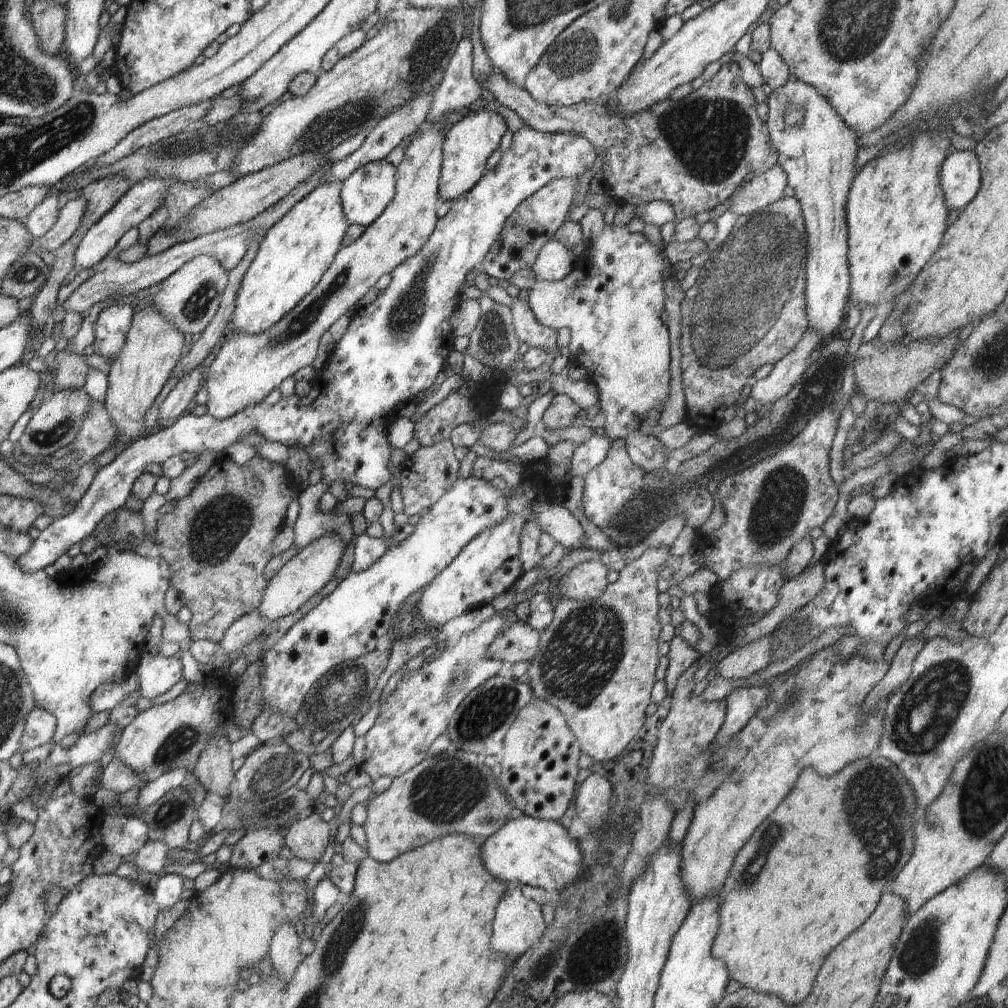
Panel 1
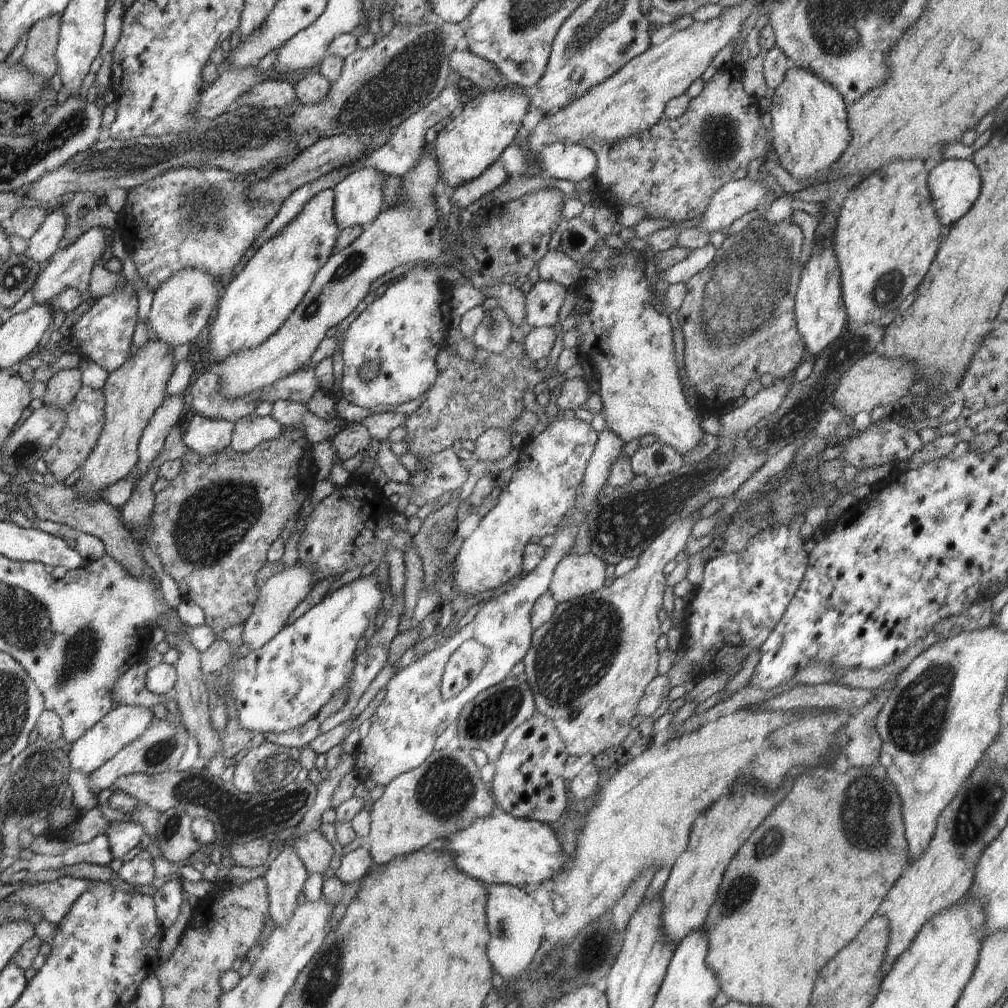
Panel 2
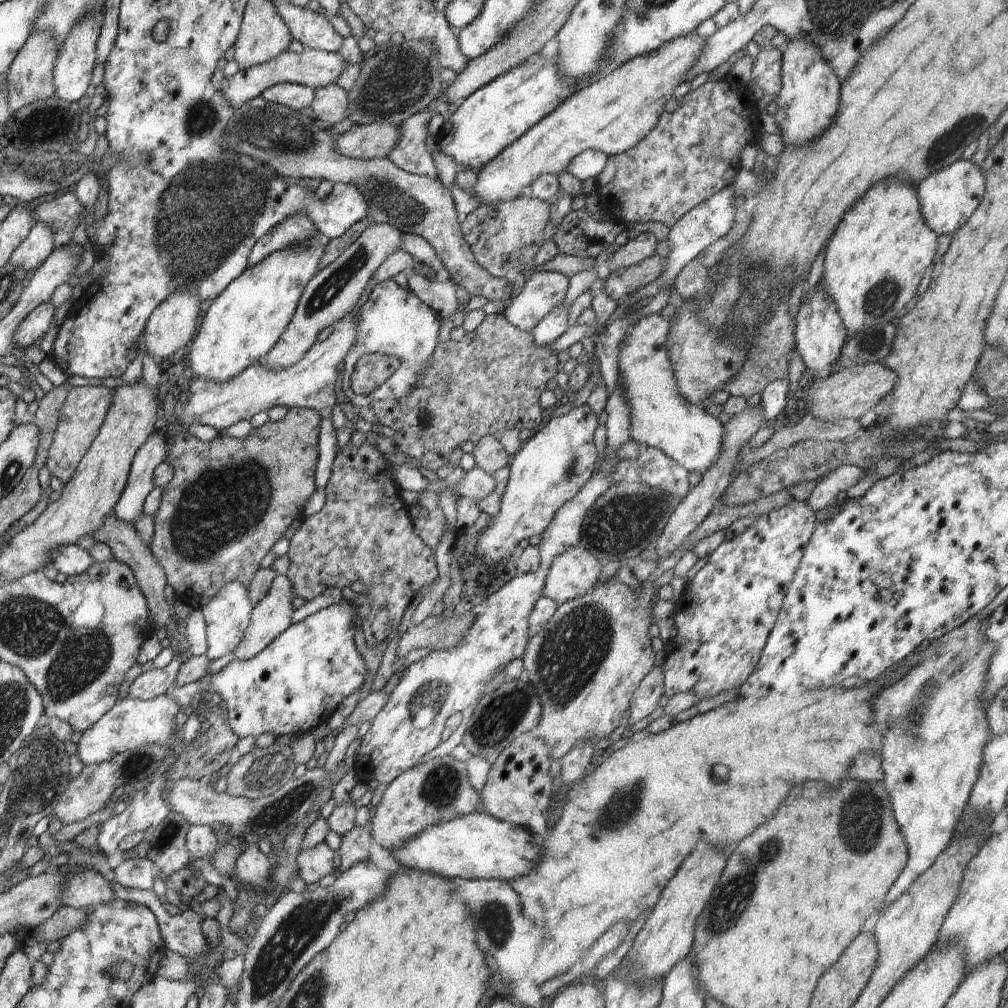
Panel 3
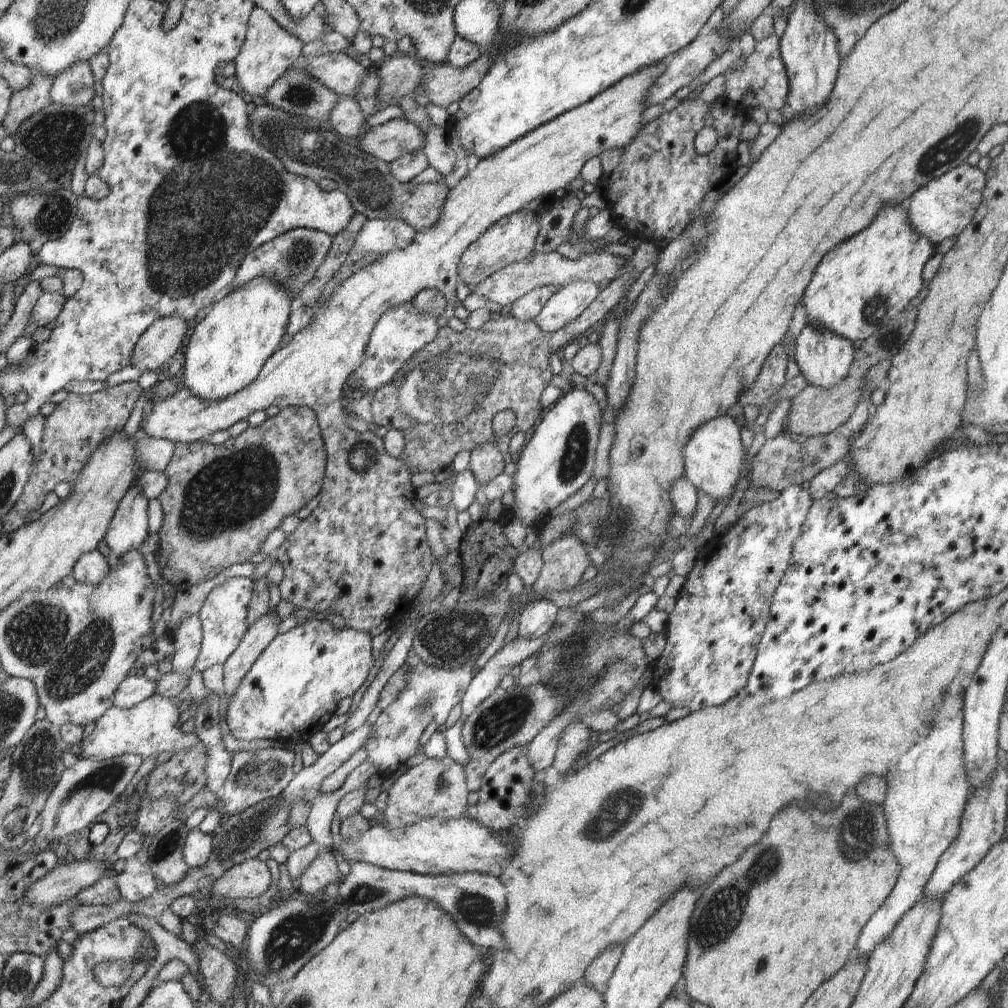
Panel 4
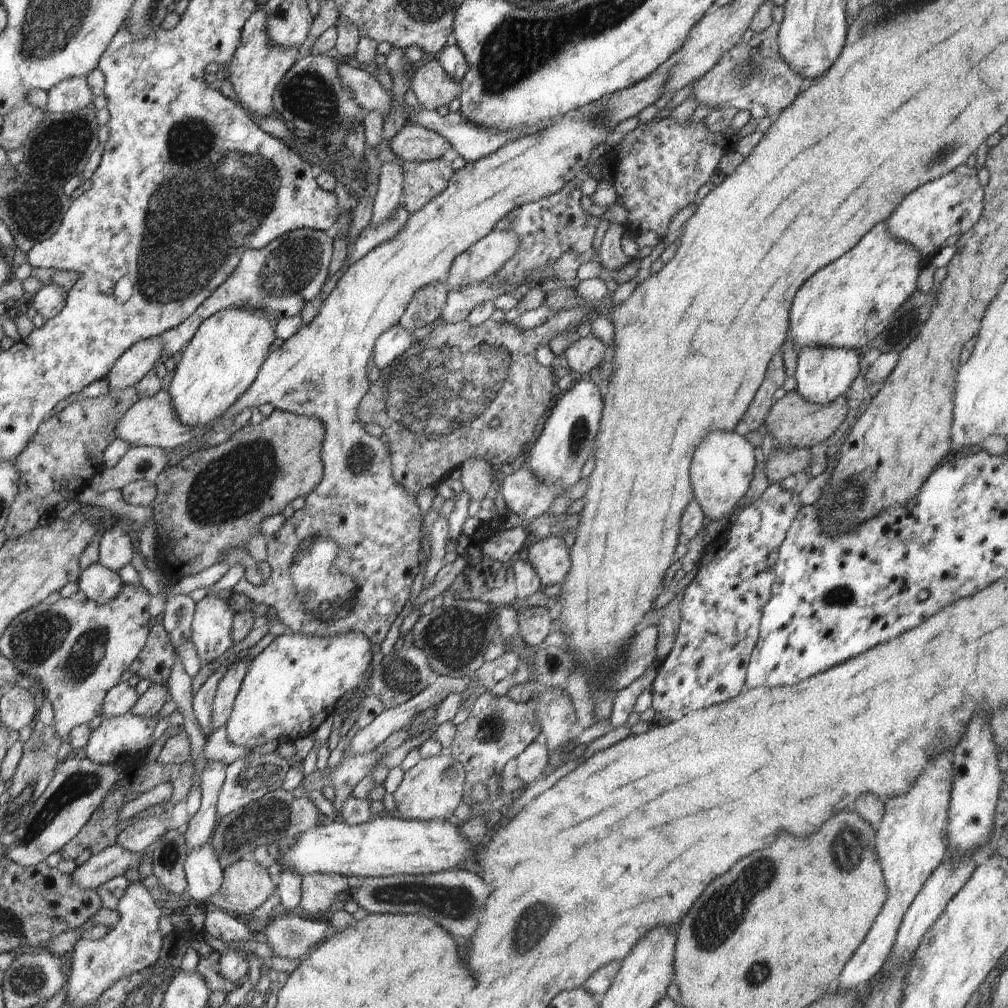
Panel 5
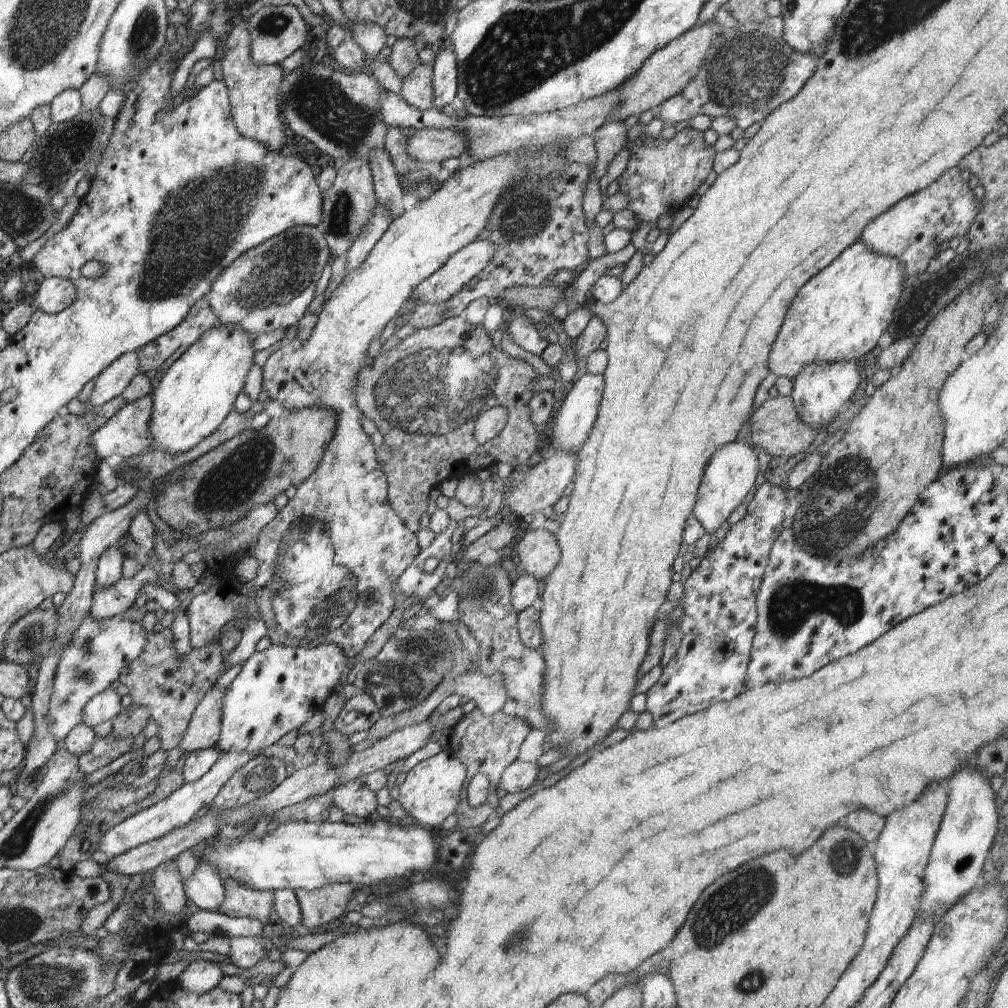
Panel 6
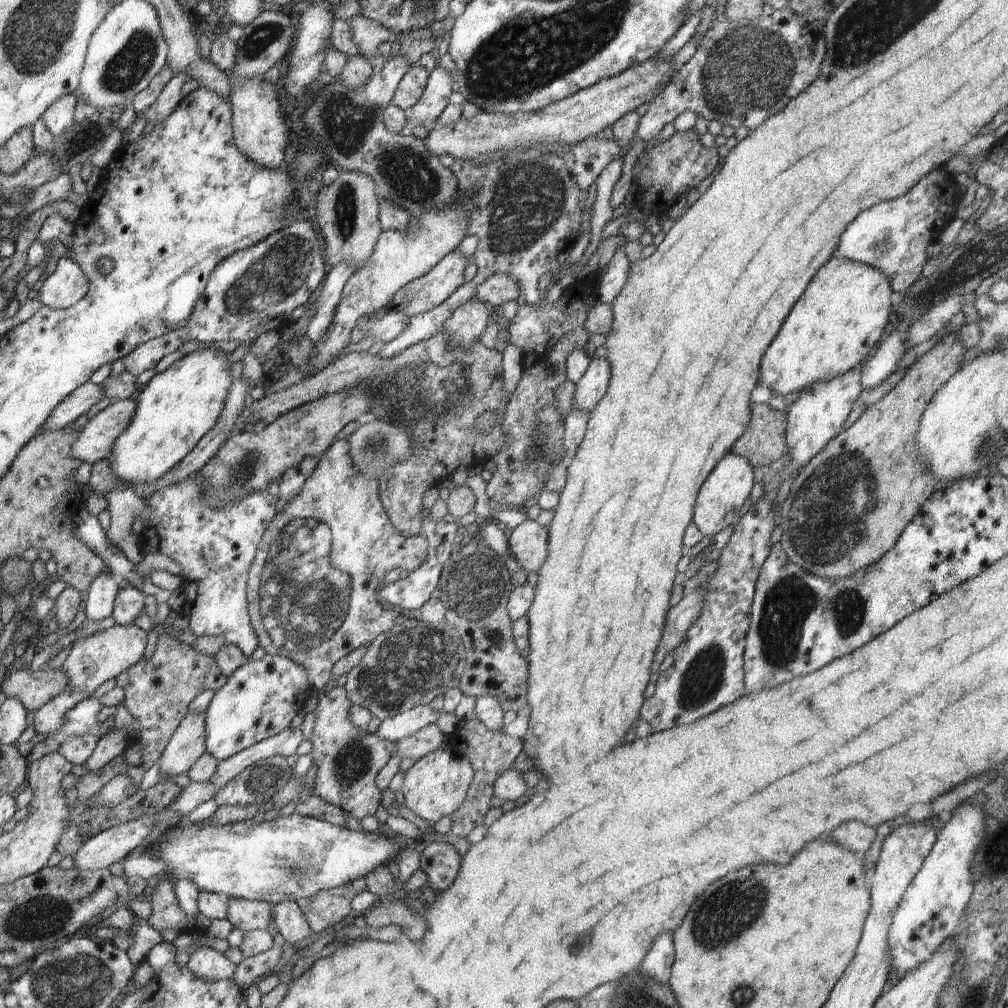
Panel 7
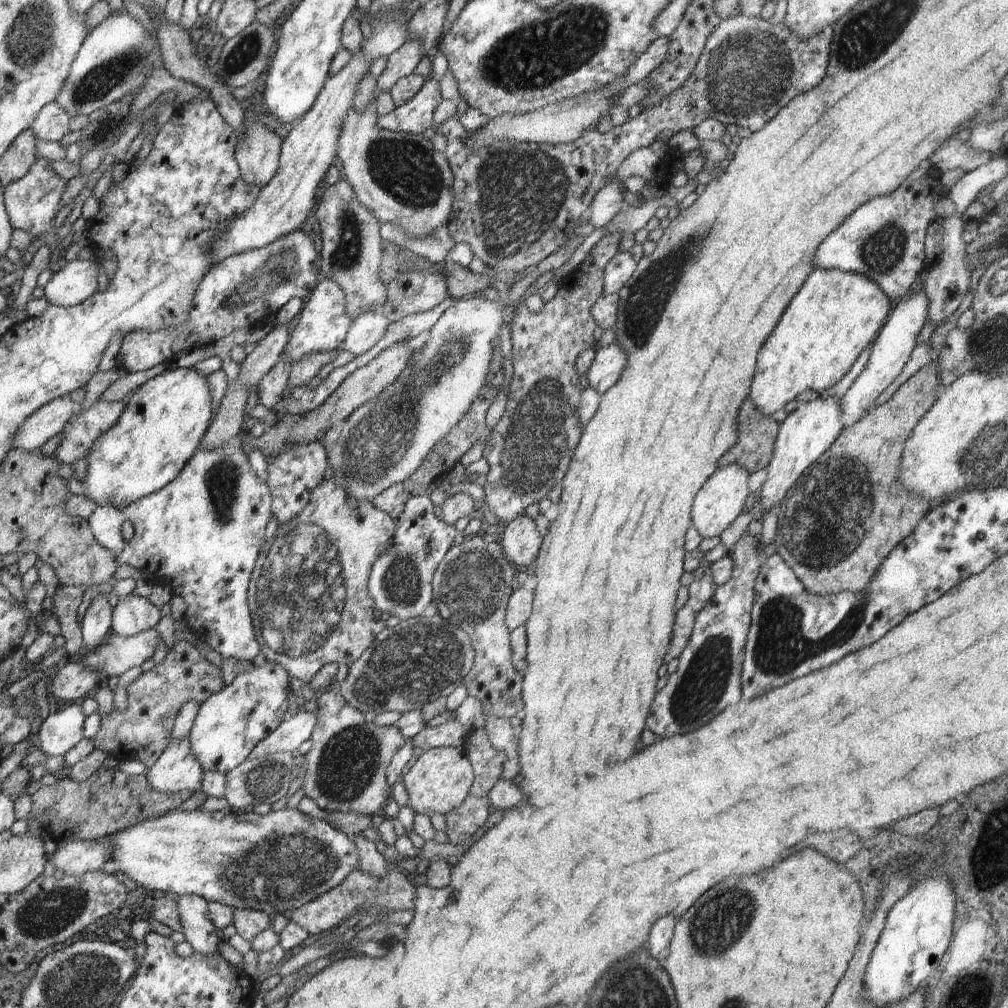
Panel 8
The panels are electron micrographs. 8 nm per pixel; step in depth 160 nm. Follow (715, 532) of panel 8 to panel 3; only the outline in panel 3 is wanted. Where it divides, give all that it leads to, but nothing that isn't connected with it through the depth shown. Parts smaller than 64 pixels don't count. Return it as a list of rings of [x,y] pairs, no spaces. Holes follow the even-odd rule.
[[[650,313],[642,316],[639,321],[629,326],[624,337],[619,343],[618,372],[625,401],[630,413],[630,436],[640,444],[660,449],[664,454],[672,457],[687,472],[700,472],[704,474],[720,454],[723,446],[723,424],[720,419],[706,413],[704,406],[689,403],[680,394],[677,380],[674,380],[674,372],[666,350],[666,339],[669,333],[669,320],[664,319],[659,313]]]

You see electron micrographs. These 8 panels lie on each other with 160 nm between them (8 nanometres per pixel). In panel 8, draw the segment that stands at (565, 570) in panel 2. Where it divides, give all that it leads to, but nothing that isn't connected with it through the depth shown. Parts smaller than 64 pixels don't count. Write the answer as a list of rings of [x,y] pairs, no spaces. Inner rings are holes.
[[[520,516],[498,532],[498,542],[507,559],[513,564],[528,567],[537,558],[542,539],[532,518]]]

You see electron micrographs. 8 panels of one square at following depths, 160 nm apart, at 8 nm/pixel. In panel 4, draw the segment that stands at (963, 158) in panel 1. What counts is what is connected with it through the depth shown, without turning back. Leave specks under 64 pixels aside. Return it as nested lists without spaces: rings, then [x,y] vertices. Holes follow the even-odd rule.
[[[964,163],[914,192],[902,208],[906,211],[912,230],[928,238],[937,247],[945,238],[958,237],[972,223],[982,203],[984,186],[985,174],[978,167]]]

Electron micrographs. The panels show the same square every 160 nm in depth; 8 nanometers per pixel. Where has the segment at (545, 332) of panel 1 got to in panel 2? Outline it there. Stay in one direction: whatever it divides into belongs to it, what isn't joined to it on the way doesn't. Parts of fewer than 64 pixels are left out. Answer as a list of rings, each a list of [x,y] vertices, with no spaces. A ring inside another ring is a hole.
[[[498,283],[482,288],[486,298],[494,297],[498,306],[506,313],[510,322],[518,326],[524,333],[532,330],[525,319],[525,296],[520,289],[511,283]]]

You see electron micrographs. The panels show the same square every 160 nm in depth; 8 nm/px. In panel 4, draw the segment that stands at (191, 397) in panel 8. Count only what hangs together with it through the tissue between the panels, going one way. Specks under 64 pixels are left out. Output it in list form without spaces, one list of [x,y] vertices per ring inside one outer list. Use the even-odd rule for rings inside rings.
[[[258,276],[228,292],[209,308],[204,320],[191,324],[185,343],[184,383],[192,395],[206,402],[224,400],[252,384],[268,358],[280,348],[294,300],[280,284]]]

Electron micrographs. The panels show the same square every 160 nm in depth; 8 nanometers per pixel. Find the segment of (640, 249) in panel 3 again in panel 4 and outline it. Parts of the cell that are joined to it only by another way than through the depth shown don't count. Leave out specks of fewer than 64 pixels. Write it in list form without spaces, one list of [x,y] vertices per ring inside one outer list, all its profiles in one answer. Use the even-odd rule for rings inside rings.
[[[555,251],[533,254],[527,260],[510,264],[502,270],[498,270],[480,284],[472,286],[471,291],[472,294],[480,296],[482,302],[488,300],[504,307],[512,305],[528,292],[544,286],[558,285],[562,288],[568,284],[586,280],[592,280],[598,284],[604,283],[605,280],[610,282],[622,275],[622,268],[626,262],[628,262],[628,257],[618,257],[605,252],[586,254],[586,256],[580,256],[576,260],[567,260]]]

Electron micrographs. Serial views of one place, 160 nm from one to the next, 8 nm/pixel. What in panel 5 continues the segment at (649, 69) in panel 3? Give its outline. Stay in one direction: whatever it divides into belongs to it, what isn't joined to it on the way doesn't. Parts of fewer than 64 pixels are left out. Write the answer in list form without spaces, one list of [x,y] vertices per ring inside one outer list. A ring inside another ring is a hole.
[[[602,97],[599,101],[567,112],[536,134],[507,142],[491,155],[476,162],[467,162],[463,168],[454,171],[445,191],[412,213],[391,241],[373,248],[345,270],[336,287],[321,302],[316,318],[302,325],[294,336],[267,356],[251,387],[220,417],[198,427],[183,425],[169,392],[160,391],[136,401],[117,424],[117,438],[122,438],[130,446],[152,446],[172,451],[176,446],[188,445],[194,437],[214,432],[212,425],[222,421],[224,416],[234,418],[246,409],[258,410],[262,405],[272,405],[275,409],[306,415],[322,422],[325,428],[321,448],[322,480],[310,494],[306,494],[304,508],[284,521],[284,526],[272,536],[273,540],[266,540],[266,563],[272,572],[259,586],[264,598],[262,604],[276,610],[276,618],[288,628],[288,633],[320,637],[329,633],[361,632],[372,644],[381,644],[402,612],[410,596],[410,586],[420,570],[418,552],[421,548],[422,517],[417,496],[406,490],[392,474],[385,440],[367,433],[362,424],[364,421],[357,415],[359,402],[370,385],[367,376],[375,342],[385,330],[399,323],[419,288],[434,281],[444,285],[453,260],[492,229],[502,225],[511,210],[560,192],[567,182],[582,172],[592,149],[596,145],[607,145],[614,130],[600,120],[607,98]]]

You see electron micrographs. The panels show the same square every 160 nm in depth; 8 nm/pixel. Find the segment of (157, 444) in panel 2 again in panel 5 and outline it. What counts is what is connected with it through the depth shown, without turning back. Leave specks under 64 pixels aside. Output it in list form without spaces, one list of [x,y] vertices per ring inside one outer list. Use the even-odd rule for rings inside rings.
[[[121,518],[120,522],[113,524],[110,530],[101,531],[100,542],[98,542],[98,550],[100,551],[100,560],[98,564],[102,564],[104,568],[117,573],[131,563],[134,558],[134,546],[132,540],[128,536],[128,528],[133,526],[130,520]]]

